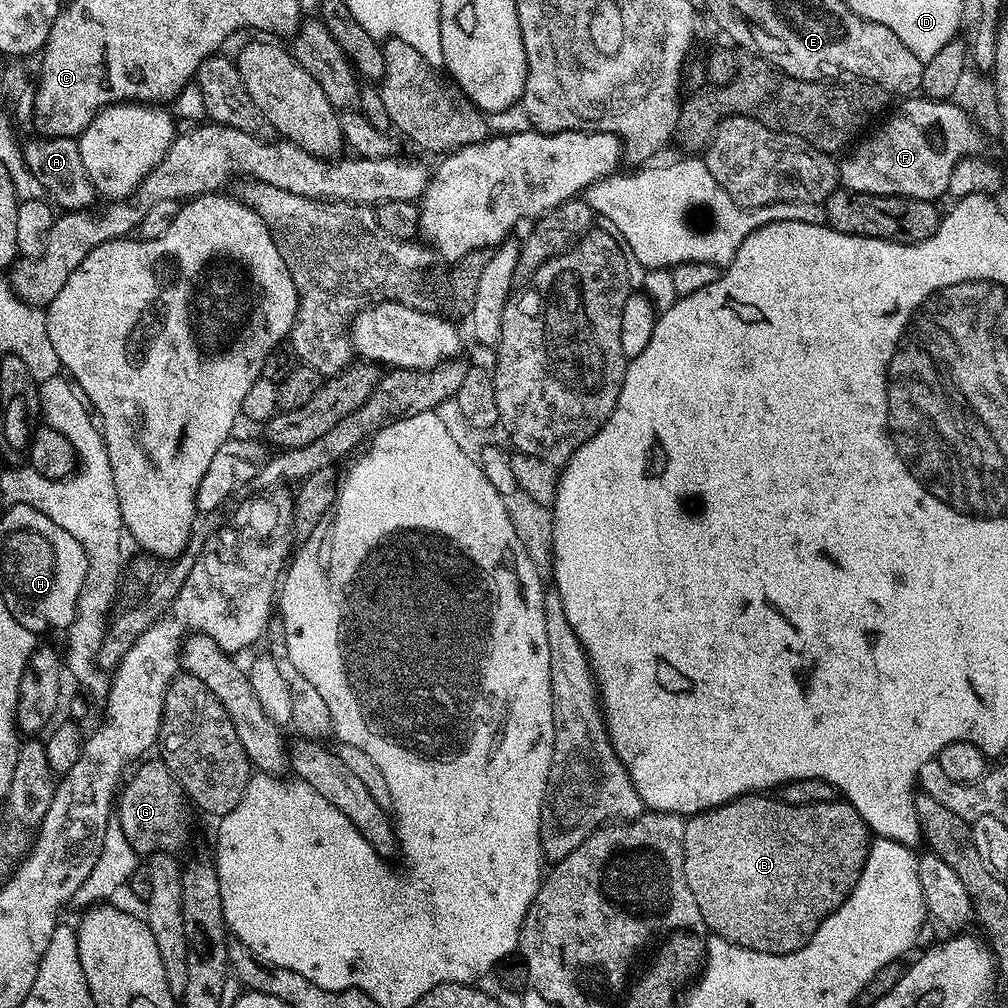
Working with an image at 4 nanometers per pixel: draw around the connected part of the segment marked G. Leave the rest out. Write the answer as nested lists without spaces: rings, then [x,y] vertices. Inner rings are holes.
[[[145,759],[139,765],[141,768],[133,774],[132,781],[128,785],[127,783],[123,785],[114,812],[118,817],[118,824],[120,820],[121,834],[128,839],[128,844],[134,851],[144,852],[143,854],[153,852],[176,854],[188,836],[188,824],[184,821],[186,793],[180,787],[179,780],[172,775],[172,771],[164,765],[163,759],[155,759]]]

